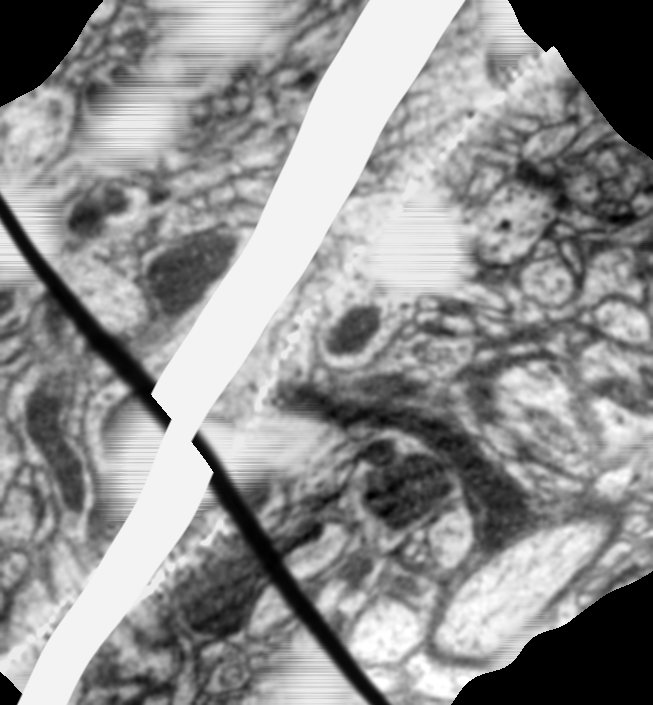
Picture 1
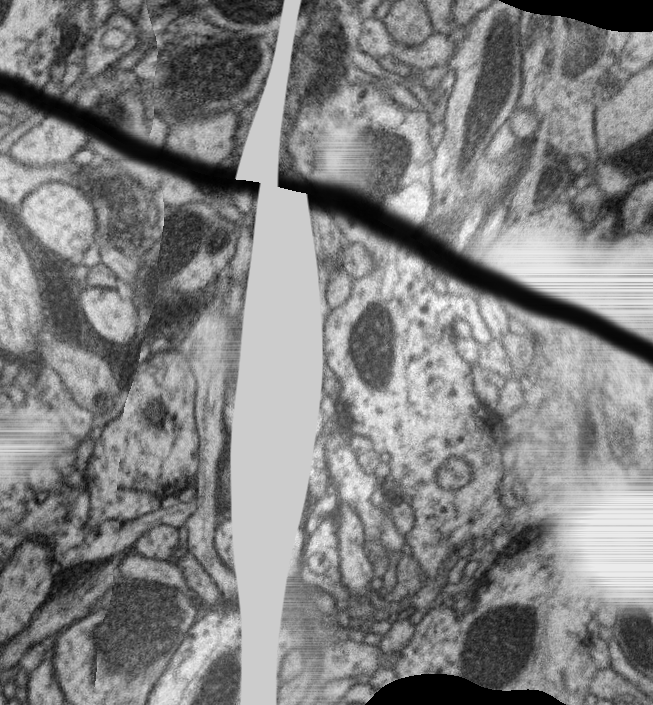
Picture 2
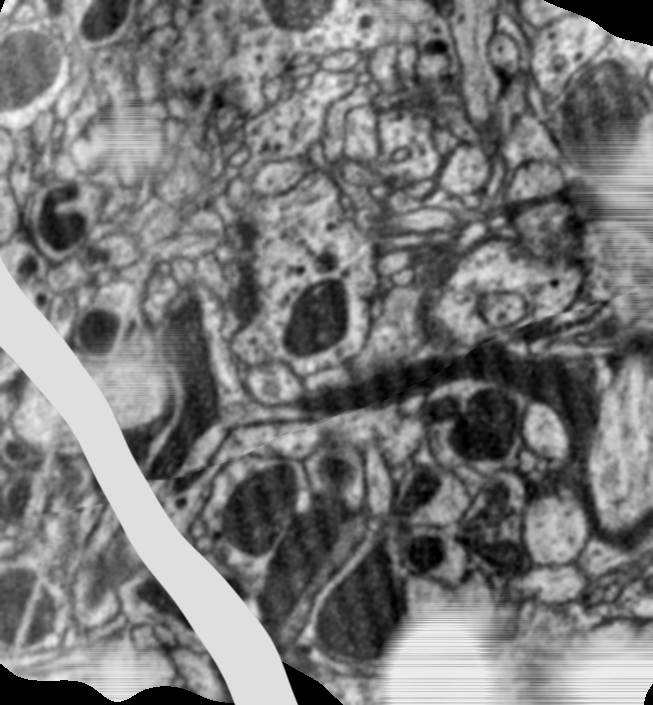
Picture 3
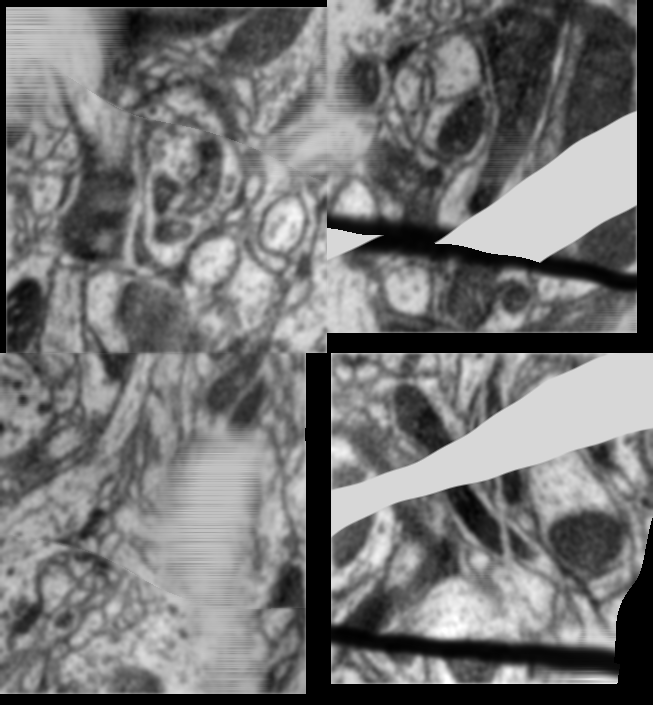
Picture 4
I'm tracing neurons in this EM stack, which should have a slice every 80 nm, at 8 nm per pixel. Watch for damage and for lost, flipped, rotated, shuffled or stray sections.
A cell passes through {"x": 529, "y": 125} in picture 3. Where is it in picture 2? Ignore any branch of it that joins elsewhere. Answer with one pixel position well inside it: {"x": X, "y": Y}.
{"x": 165, "y": 572}

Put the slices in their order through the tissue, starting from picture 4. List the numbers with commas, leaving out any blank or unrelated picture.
4, 1, 3, 2

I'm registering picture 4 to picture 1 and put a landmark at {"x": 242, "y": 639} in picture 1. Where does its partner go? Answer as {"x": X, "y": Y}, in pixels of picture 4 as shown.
{"x": 460, "y": 32}

